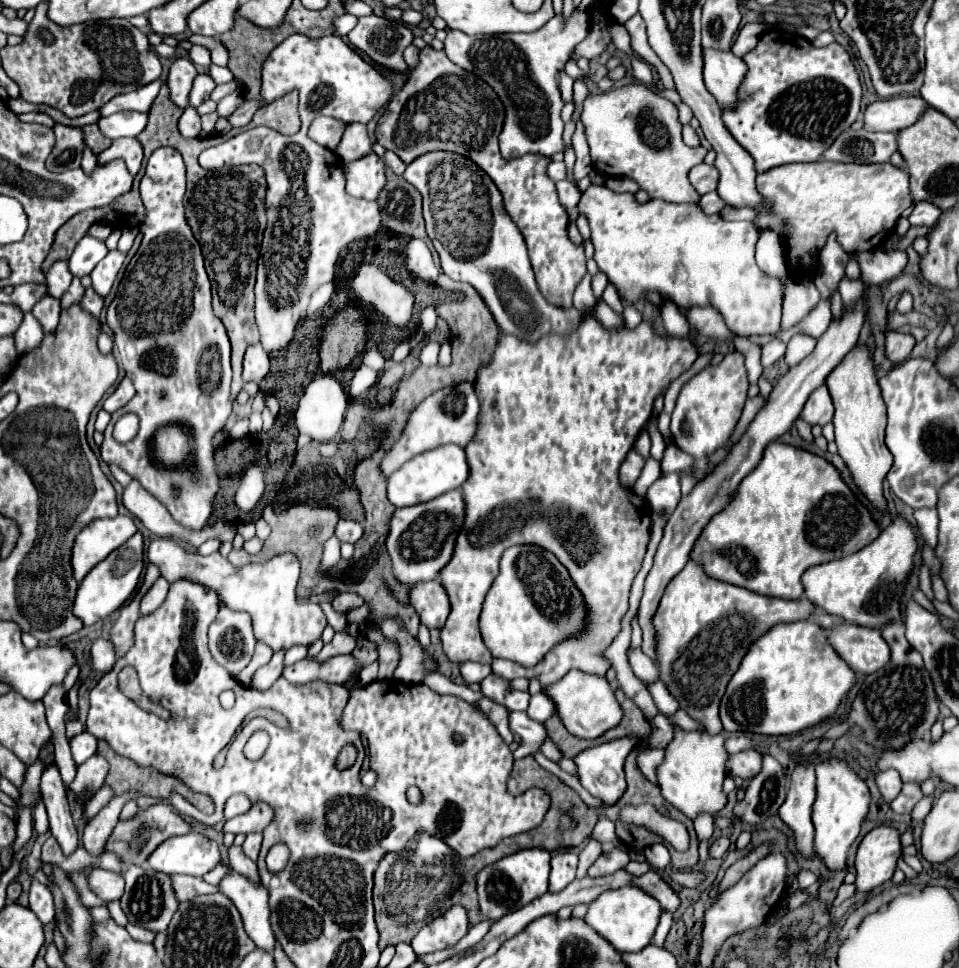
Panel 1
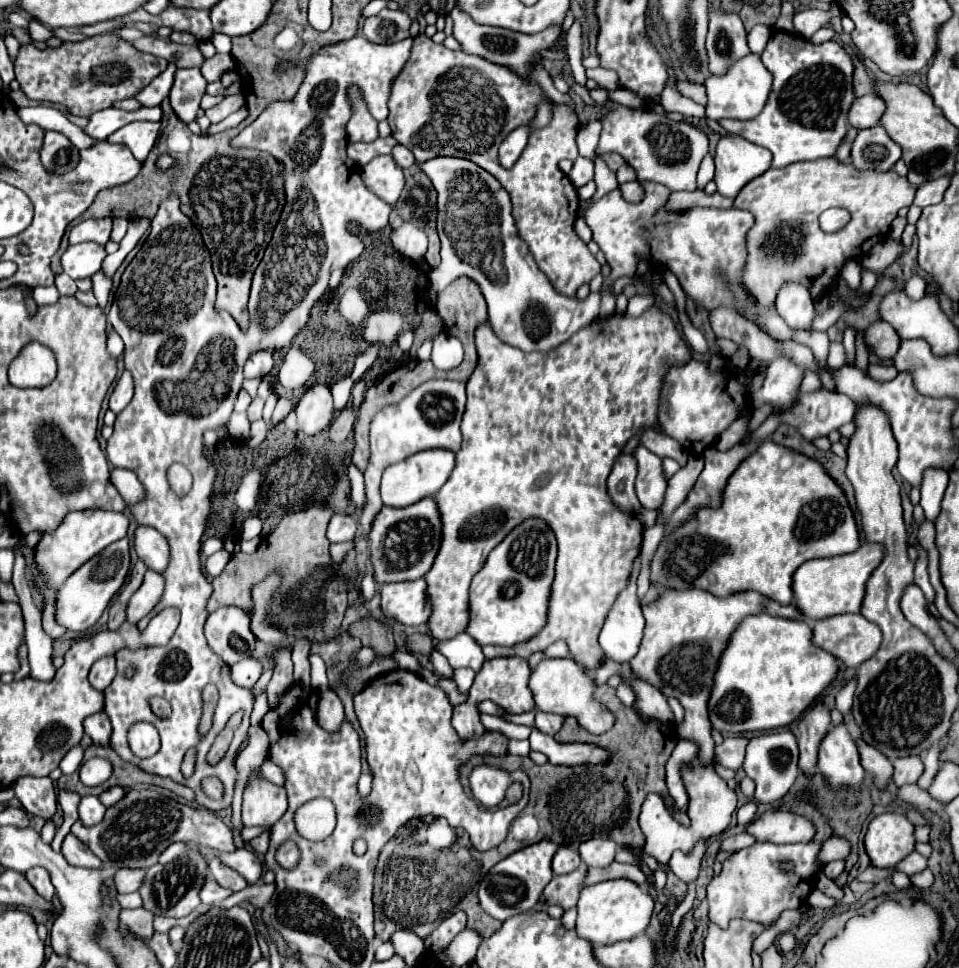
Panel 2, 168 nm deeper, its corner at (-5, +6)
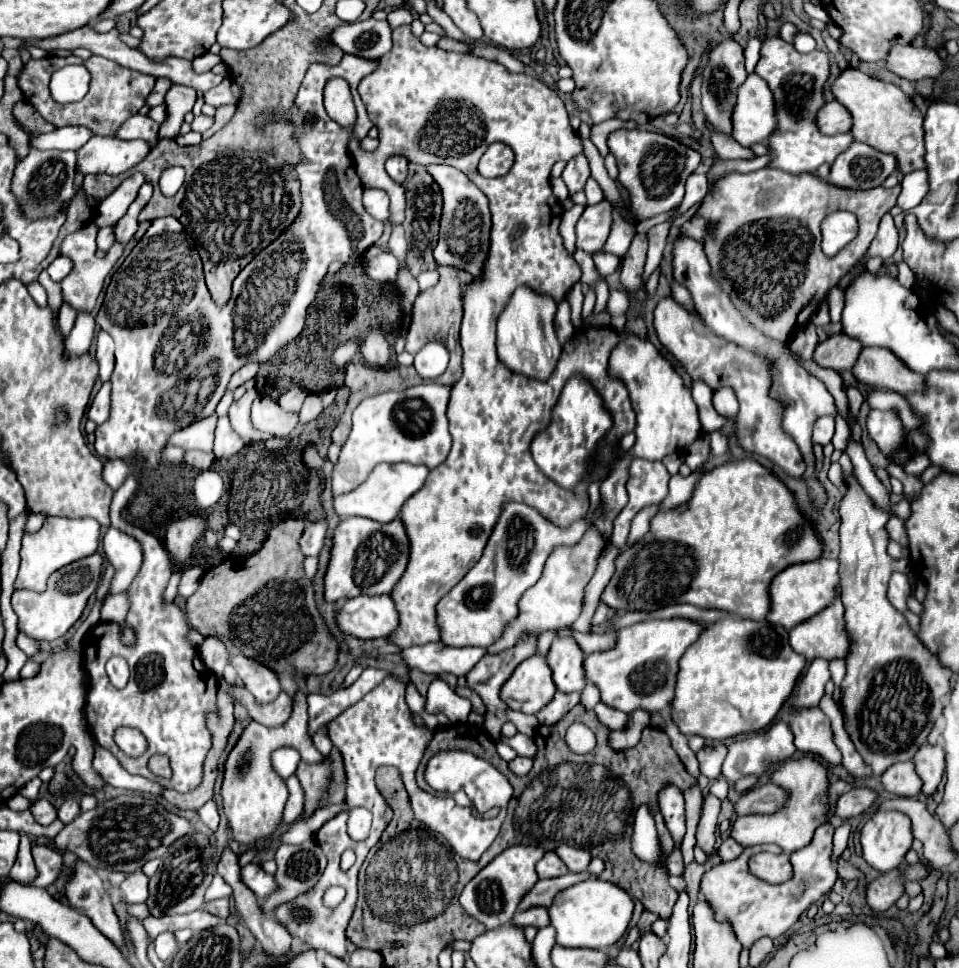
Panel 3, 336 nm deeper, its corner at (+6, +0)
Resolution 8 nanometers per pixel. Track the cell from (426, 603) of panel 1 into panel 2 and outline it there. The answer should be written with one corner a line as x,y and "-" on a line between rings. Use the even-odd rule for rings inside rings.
423,578
383,584
379,588
379,594
379,606
385,618
391,618
403,626
419,626
429,620
431,608
427,604
427,584

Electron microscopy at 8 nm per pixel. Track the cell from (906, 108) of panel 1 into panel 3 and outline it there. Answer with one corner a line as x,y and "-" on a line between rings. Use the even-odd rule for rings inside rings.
840,102
824,104
822,112
818,112
818,128
822,134
844,134
852,130
852,116

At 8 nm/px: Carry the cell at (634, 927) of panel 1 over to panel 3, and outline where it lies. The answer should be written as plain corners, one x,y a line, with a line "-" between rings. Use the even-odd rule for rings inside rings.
598,878
562,890
550,906
550,924
556,928
556,942
560,946
606,950
626,934
632,912
632,896
616,884

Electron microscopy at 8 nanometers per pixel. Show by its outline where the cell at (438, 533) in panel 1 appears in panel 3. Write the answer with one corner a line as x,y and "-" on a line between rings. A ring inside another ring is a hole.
350,516
342,520
334,532
334,548
330,566
326,572
326,600
338,602
342,598
354,596
376,596
390,594
402,574
406,572
406,564
410,560
410,538
406,534
404,522
400,518
380,524
370,518

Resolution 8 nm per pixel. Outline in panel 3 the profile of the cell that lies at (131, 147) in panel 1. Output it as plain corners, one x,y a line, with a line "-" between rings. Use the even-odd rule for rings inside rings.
134,114
114,132
114,136
120,140
146,140
146,144
154,144
154,140
158,138
158,128
160,124
156,124
148,116

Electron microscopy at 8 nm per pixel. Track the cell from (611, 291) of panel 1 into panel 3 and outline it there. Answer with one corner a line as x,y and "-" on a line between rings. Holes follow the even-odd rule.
612,290
610,292
610,298
608,298
608,304
606,304
606,312
610,316
618,316
618,314
626,314
628,312
628,294
622,292
622,290

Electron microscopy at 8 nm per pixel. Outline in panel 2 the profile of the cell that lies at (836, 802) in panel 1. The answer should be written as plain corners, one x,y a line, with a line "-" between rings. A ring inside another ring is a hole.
837,724
825,734
817,754
817,766
831,786
861,786
865,770
859,762
857,746
845,724

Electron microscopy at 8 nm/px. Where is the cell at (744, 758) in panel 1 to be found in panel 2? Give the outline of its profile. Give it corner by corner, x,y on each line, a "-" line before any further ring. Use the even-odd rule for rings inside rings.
727,736
723,740
723,744
715,746
715,762
725,766
725,768
731,768
731,770
741,768
747,742
749,740
743,736

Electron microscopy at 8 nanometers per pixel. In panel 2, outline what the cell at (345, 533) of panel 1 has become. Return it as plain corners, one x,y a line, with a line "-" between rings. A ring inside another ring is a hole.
333,514
327,526
327,538
329,542
349,542
353,540
353,534
357,530
355,518
349,514

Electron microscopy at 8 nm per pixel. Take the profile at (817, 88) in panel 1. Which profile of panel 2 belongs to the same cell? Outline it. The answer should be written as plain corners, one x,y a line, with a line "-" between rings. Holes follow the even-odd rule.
775,30
761,60
773,74
773,88
767,106
755,120
725,118
719,120
719,124
731,134
739,134
749,142
771,150
771,168
785,168
793,162
835,156
849,130
847,108
851,108
855,100
851,84
853,62
843,46
833,40
815,46
793,32

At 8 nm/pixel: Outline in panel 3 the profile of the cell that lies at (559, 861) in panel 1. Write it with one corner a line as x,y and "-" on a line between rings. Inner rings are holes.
546,852
544,858
536,864
536,872
540,878
558,878
568,874
566,864
558,858
556,852

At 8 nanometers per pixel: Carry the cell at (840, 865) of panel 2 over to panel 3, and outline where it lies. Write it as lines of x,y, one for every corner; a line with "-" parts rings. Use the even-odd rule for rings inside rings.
842,823
835,829
833,836
833,855
832,860
836,861
840,857
841,853
846,849
848,838
851,833
850,823

